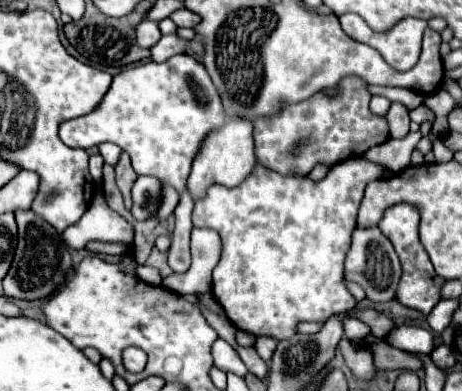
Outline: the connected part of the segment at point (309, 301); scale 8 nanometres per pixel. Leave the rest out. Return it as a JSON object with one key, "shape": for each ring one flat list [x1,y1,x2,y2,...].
{"shape":[[357,157,333,165,325,179,311,181,309,177,281,175,257,165,241,185,233,189,211,185,207,195,195,201,193,225,215,229,221,237,221,259,213,269,211,293,237,329,255,337,269,335,281,341,293,337,301,321,327,321,331,315,351,311,357,305,355,299,351,301,351,293,345,285,343,263,351,247,351,231,357,227,363,191,367,183,379,179,383,171,381,165]]}

